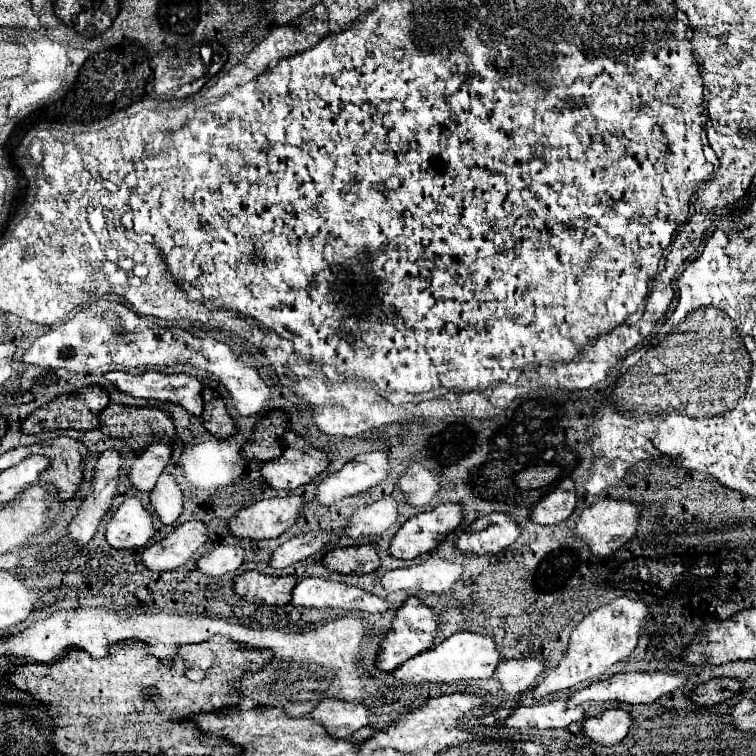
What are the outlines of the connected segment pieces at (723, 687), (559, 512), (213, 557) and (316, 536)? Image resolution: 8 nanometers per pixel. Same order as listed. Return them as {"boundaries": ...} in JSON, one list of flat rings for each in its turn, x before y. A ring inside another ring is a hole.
{"boundaries":[[[712,678,692,692,692,700,700,706,712,706,726,702,732,696,740,696,740,690,742,686,736,678]],[[554,490,546,498,542,498,534,510,532,520,538,524,558,524,570,518,570,514,576,510,578,496,574,490]],[[238,544,234,546,216,546,212,552,202,556,196,566,200,572,208,576,228,576,238,574,240,566,244,564,246,550]],[[314,530,314,532,308,532,308,534,296,536,296,538,284,542,272,554,270,566,272,568,286,568,294,562,306,560,306,558,314,556,316,552,320,552,324,546,328,546,332,536,334,536,334,530]]]}

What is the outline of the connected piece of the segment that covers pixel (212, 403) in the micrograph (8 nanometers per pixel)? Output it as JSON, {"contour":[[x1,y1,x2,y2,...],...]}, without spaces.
{"contour":[[204,388,202,398,204,398,204,414,202,414,202,418,204,418,206,430,212,432,216,438,236,436,236,432,238,432,236,422,228,414,224,398,212,388]]}

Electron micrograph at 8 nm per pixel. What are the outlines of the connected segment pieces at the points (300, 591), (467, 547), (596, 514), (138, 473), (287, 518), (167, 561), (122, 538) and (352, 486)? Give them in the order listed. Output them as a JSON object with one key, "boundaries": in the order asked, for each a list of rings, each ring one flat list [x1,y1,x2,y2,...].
{"boundaries":[[[302,578,292,590,294,606,312,608,342,608,342,610,366,610,366,612,386,612,388,600,370,594,356,586,346,586,344,582,328,578]],[[486,514,460,534,456,546,466,554,496,554,504,546,516,542,520,532,520,522,516,522,510,514]],[[604,498,586,508,578,522,576,522,576,536,580,536,590,548,592,554,596,556,610,556,614,550,618,550,624,542,636,536,636,530,640,526,640,512,642,504,638,502,626,502,626,500,614,500,614,498]],[[158,440,152,442,134,462,130,470,130,482,136,490,142,492,152,492,160,474,172,460,172,448,174,440]],[[294,494,260,500,240,510,228,528,238,538,280,538,300,518,304,506,306,500]],[[184,522,176,526,164,540,150,544,142,552,142,562,154,572,176,570,178,566,186,564,200,548,204,548,208,540,210,536,204,522]],[[128,496,108,522,106,540,112,548,142,548,156,536,152,514,138,496]],[[384,452,360,454,352,462,348,462,340,472,324,478,324,482,316,490,316,498,320,504,328,506,346,496,360,494,386,480,390,468,392,464]]]}

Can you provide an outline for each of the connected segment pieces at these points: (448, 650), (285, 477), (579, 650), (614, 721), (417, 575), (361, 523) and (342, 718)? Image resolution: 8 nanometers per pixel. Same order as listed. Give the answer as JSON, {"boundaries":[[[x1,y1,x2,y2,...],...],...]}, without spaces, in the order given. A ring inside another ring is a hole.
{"boundaries":[[[462,630,446,638,440,646,434,646,428,652,422,652,420,656,408,660,400,668,396,668,392,674,406,682,454,682,454,680,474,680,474,678,492,678,496,666,500,664,500,650,496,646,496,640,486,634]],[[294,432,284,434,284,452,262,468,262,476,276,490,296,490,310,484,316,476,326,472,328,456]],[[628,596,616,598,610,604,606,604,598,610,594,610,592,614,588,614,576,626,576,630,572,630,568,650,564,652,560,664,550,668,542,676,540,684,534,688,534,698,542,700,546,694,570,690,570,688,574,688,574,686,578,686,586,680,594,680,600,674,604,674,612,664,616,664,616,662,624,660,626,656,630,656,630,652,638,644,640,630,646,624,648,614,650,614,650,608,646,606,646,602,632,600]],[[608,708,608,710,602,710,598,716,588,718,582,730,590,740,610,746,620,742,628,734,632,722,634,722,634,716,630,712,622,708]],[[428,556,424,562,390,570,382,576,382,586,390,592,414,590,414,592,446,592,454,582,460,580,462,562,442,560]],[[392,494,380,498,372,504,366,504,346,524,346,534,350,538,362,540,362,538,378,536,378,534,386,532,388,528,392,528,396,524,398,506,400,506,400,502]],[[324,698,310,716,334,738,348,738,368,726,368,710,362,704,350,704,338,698]]]}

